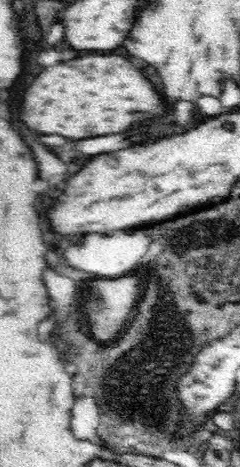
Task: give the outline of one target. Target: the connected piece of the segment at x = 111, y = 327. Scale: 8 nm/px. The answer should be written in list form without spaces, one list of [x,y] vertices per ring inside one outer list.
[[[122,277],[119,279],[98,278],[92,282],[92,292],[89,293],[88,299],[80,308],[89,322],[87,331],[93,338],[100,343],[109,345],[115,341],[123,331],[125,324],[131,320],[135,314],[135,306],[141,297],[140,284],[138,277]]]

